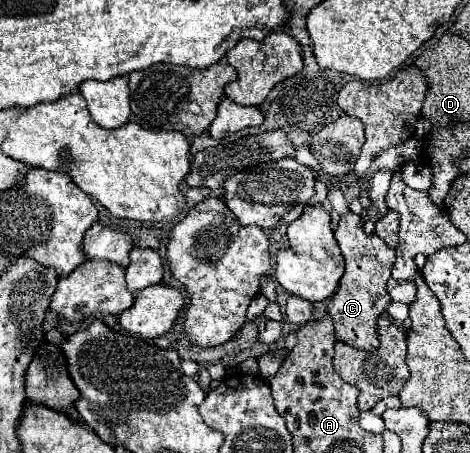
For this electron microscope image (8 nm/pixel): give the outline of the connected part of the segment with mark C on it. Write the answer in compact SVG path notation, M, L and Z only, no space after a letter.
M348 213L340 219L336 229L336 241L342 249L342 257L346 261L346 273L340 281L336 295L328 301L328 315L332 315L336 337L340 341L348 341L358 349L374 349L378 343L376 335L376 319L390 305L390 297L386 293L386 281L391 277L391 269L396 261L396 251L378 235L366 235L360 227L360 217Z

